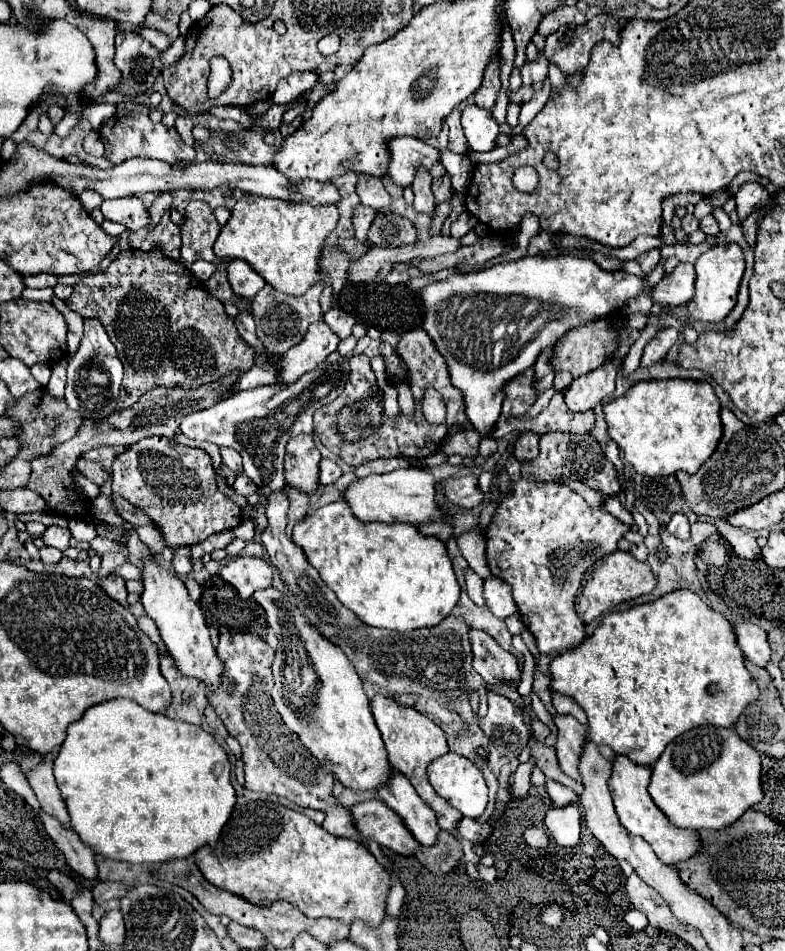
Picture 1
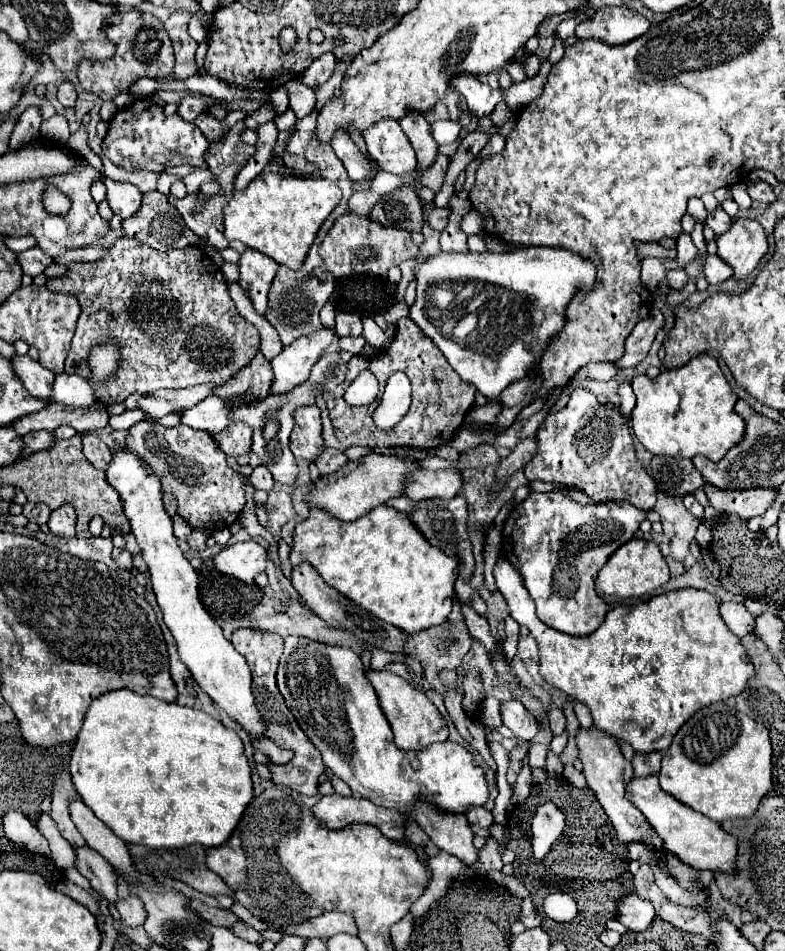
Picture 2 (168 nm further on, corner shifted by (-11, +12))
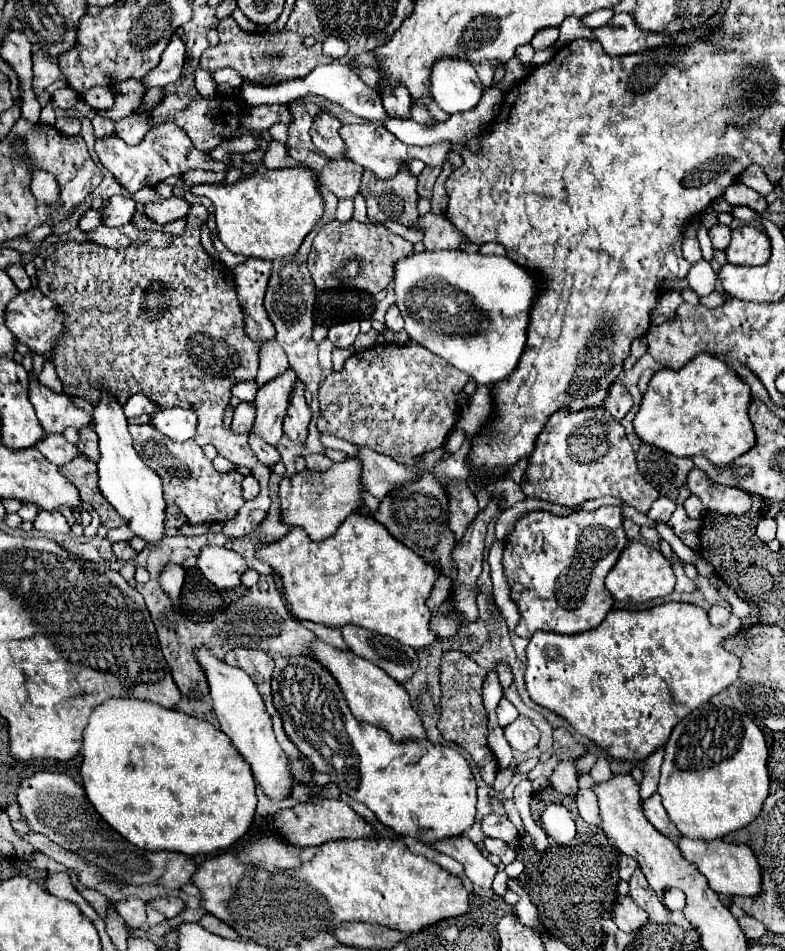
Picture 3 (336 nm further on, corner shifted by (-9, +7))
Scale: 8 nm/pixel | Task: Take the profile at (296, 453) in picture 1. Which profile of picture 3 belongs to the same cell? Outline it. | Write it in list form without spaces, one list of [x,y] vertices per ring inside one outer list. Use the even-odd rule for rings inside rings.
[[[297,381],[297,387],[293,389],[289,409],[285,415],[285,423],[283,423],[283,433],[299,445],[305,445],[305,439],[309,433],[307,427],[311,423],[311,407],[307,405],[307,401],[303,397],[303,389],[305,389],[305,385],[301,381]]]

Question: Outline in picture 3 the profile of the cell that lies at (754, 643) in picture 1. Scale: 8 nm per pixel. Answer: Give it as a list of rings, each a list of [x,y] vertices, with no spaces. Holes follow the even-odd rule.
[[[713,605],[711,611],[709,611],[709,619],[711,619],[711,623],[715,627],[725,625],[729,621],[729,617],[731,617],[731,611],[727,607],[723,607],[723,605]]]

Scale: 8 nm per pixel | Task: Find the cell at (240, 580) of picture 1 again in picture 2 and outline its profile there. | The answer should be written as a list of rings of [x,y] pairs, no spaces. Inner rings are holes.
[[[239,542],[233,546],[225,546],[215,558],[215,570],[225,576],[233,576],[245,584],[253,584],[253,578],[265,570],[267,550],[255,542]]]

